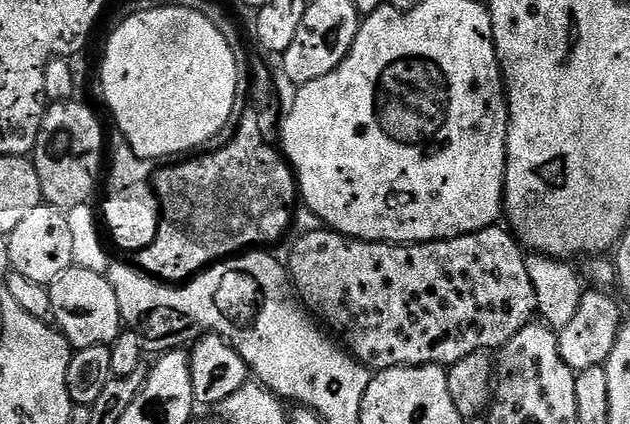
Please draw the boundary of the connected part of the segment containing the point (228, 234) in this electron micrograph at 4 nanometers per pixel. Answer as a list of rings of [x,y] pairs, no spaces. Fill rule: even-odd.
[[[255,62],[251,66],[251,99],[247,102],[247,107],[238,115],[239,127],[235,130],[235,135],[224,144],[220,150],[215,150],[212,154],[200,153],[198,156],[188,157],[186,160],[179,160],[176,166],[167,166],[171,164],[163,164],[163,166],[154,171],[153,185],[155,194],[159,197],[159,231],[153,240],[153,244],[149,244],[145,249],[138,251],[137,261],[138,269],[144,274],[149,274],[153,278],[160,279],[168,284],[183,284],[195,277],[196,274],[207,269],[208,266],[214,266],[216,262],[226,259],[228,256],[238,255],[240,252],[250,251],[252,248],[263,248],[266,242],[275,242],[282,236],[286,230],[290,231],[293,226],[293,211],[297,206],[297,179],[295,171],[291,168],[291,163],[287,161],[282,149],[277,145],[280,141],[280,126],[281,126],[281,110],[279,114],[279,105],[281,99],[279,97],[279,82],[277,78],[271,75],[271,70],[263,62]]]

